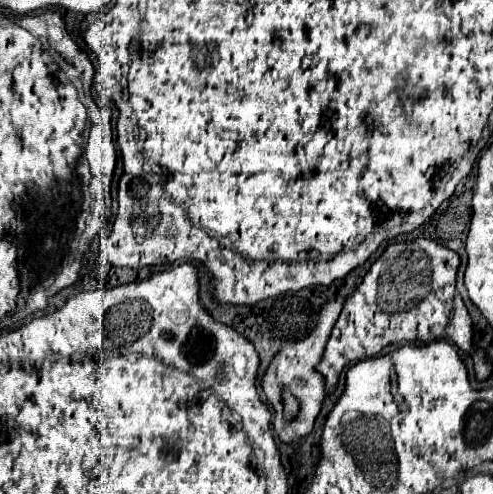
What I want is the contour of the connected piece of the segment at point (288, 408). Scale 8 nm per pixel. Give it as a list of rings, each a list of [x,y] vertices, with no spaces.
[[[283,391],[283,411],[287,415],[287,423],[291,423],[291,419],[295,419],[295,415],[299,413],[299,401],[295,399],[295,395],[291,395],[291,391]]]

